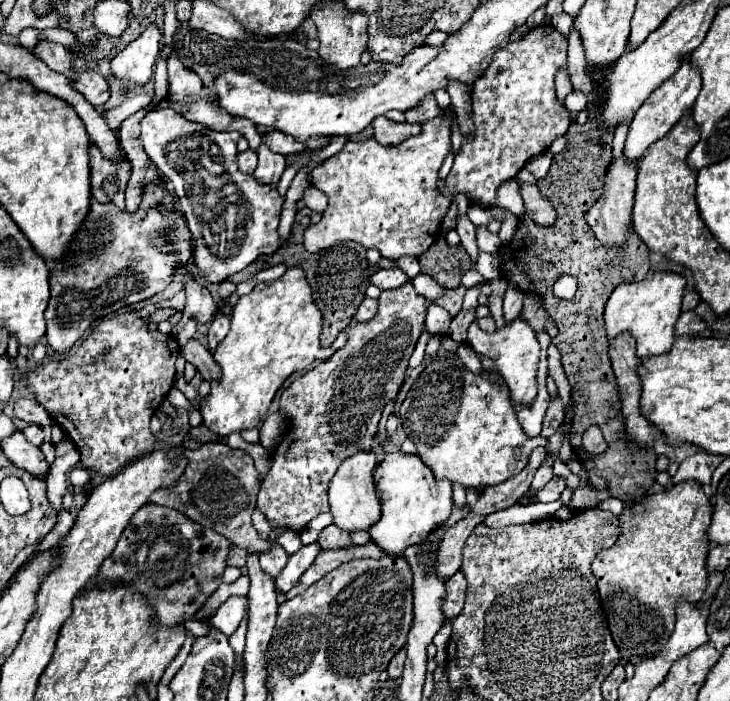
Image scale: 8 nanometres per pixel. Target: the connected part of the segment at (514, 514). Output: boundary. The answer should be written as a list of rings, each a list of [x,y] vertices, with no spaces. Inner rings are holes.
[[[560,500],[552,502],[552,504],[530,504],[530,506],[522,506],[522,504],[516,504],[516,506],[510,506],[502,512],[494,512],[494,514],[488,514],[484,518],[484,524],[490,526],[490,528],[502,528],[502,526],[510,526],[510,524],[524,524],[524,522],[536,522],[536,520],[542,520],[546,516],[552,516],[556,510],[563,505]]]

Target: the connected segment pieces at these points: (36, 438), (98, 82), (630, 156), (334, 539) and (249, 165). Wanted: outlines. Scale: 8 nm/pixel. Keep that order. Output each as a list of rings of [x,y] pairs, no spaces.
[[[34,424],[28,426],[28,428],[24,428],[22,434],[26,436],[28,442],[32,442],[32,444],[36,444],[36,446],[40,446],[40,444],[44,442],[44,432],[42,432],[38,426],[34,426]]]
[[[84,72],[76,82],[74,88],[84,94],[84,98],[92,104],[92,106],[102,106],[108,98],[110,98],[110,84],[104,76],[100,76],[98,72]]]
[[[688,60],[684,62],[684,66],[680,66],[680,70],[676,70],[668,80],[664,80],[640,106],[640,110],[634,114],[630,128],[628,128],[628,136],[626,136],[626,144],[624,144],[624,158],[632,164],[636,164],[642,156],[644,150],[656,142],[658,138],[666,136],[670,132],[670,128],[692,108],[696,96],[700,92],[700,72],[694,70]]]
[[[330,524],[318,534],[318,544],[324,550],[328,550],[328,548],[350,548],[352,540],[350,540],[350,534],[344,534],[344,530]]]
[[[252,150],[240,152],[240,154],[238,154],[238,158],[236,158],[238,170],[240,170],[240,172],[244,172],[244,174],[252,174],[252,172],[254,172],[254,168],[256,168],[256,162],[258,162],[258,158],[256,158],[256,152],[252,152]]]

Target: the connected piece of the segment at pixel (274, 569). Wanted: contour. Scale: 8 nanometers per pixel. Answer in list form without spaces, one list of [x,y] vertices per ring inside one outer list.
[[[274,542],[272,552],[260,556],[260,566],[262,566],[264,574],[268,574],[272,580],[276,580],[276,578],[280,576],[282,568],[286,566],[286,562],[288,562],[288,554],[286,554],[284,548],[282,548],[280,544],[276,544],[276,542]]]

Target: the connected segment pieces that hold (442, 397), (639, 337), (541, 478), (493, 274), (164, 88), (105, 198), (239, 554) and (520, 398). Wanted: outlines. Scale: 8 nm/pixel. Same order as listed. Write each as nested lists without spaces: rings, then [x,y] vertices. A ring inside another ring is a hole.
[[[444,348],[426,364],[414,386],[410,388],[406,400],[400,406],[400,422],[406,436],[416,444],[418,456],[438,480],[450,480],[452,484],[462,484],[464,488],[482,490],[486,486],[496,486],[506,478],[518,474],[530,458],[530,452],[536,446],[546,446],[544,438],[528,438],[520,430],[516,420],[510,396],[498,384],[492,384],[488,378],[474,376],[470,370],[464,368],[458,354],[446,352]]]
[[[656,272],[642,282],[620,284],[608,298],[602,314],[602,326],[608,342],[612,342],[618,334],[628,332],[636,340],[638,358],[668,352],[674,342],[674,324],[680,316],[684,286],[686,280],[674,272]]]
[[[542,464],[542,466],[540,466],[540,470],[536,472],[534,480],[532,480],[530,490],[532,490],[532,492],[536,492],[536,490],[538,490],[538,488],[542,488],[550,478],[552,478],[552,468],[550,468],[550,466],[546,466],[546,464]]]
[[[480,252],[476,270],[484,276],[488,281],[498,278],[499,271],[495,271],[497,268],[496,264],[493,263],[493,256],[491,253]]]
[[[160,58],[154,66],[154,92],[156,98],[164,98],[168,94],[168,80],[166,80],[166,58]]]
[[[96,146],[90,148],[90,168],[92,168],[92,196],[98,202],[110,202],[118,210],[124,210],[124,190],[128,182],[126,164],[118,166],[106,158],[102,158]]]
[[[232,546],[230,554],[228,554],[228,566],[242,568],[242,566],[246,566],[246,558],[248,558],[248,552],[246,552],[246,550]]]
[[[514,318],[494,334],[482,331],[474,320],[468,328],[468,344],[476,352],[494,360],[498,372],[504,376],[506,384],[510,386],[512,398],[516,402],[528,404],[536,398],[536,370],[538,370],[538,358],[540,358],[540,344],[536,340],[534,328],[524,318]]]

